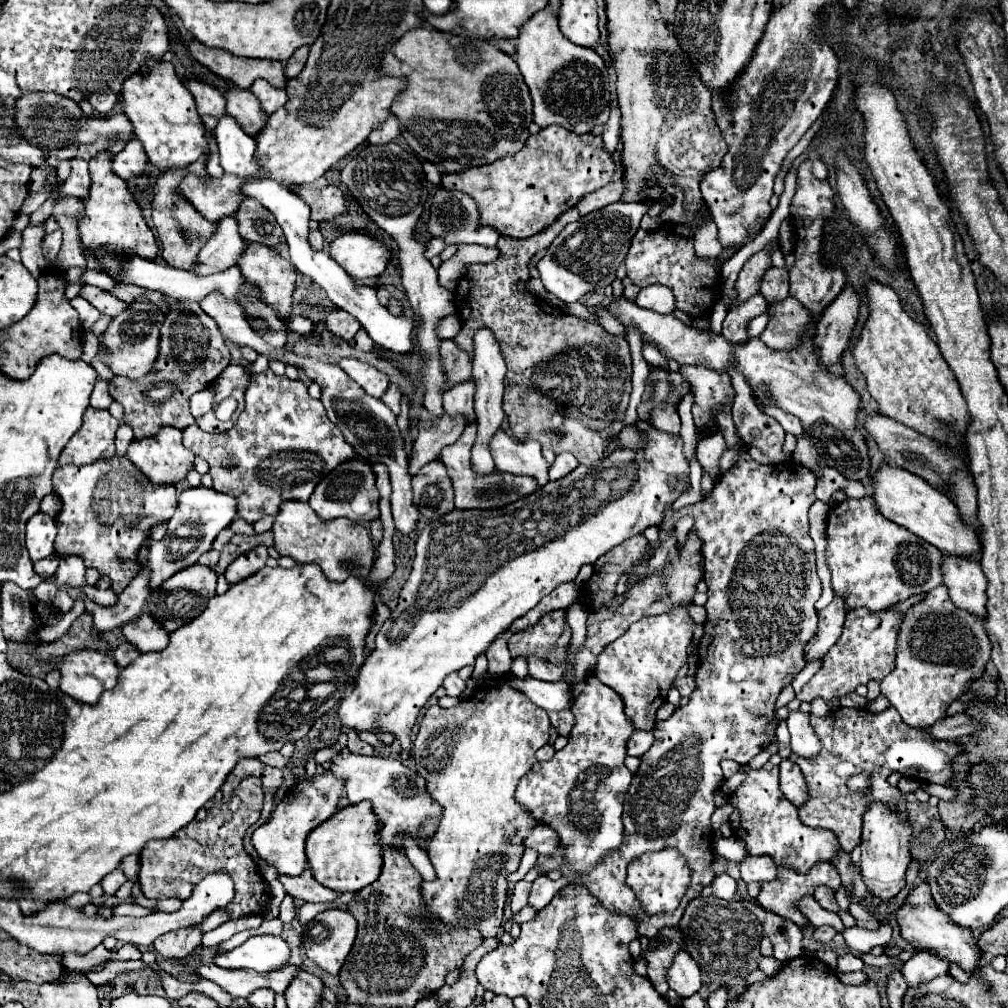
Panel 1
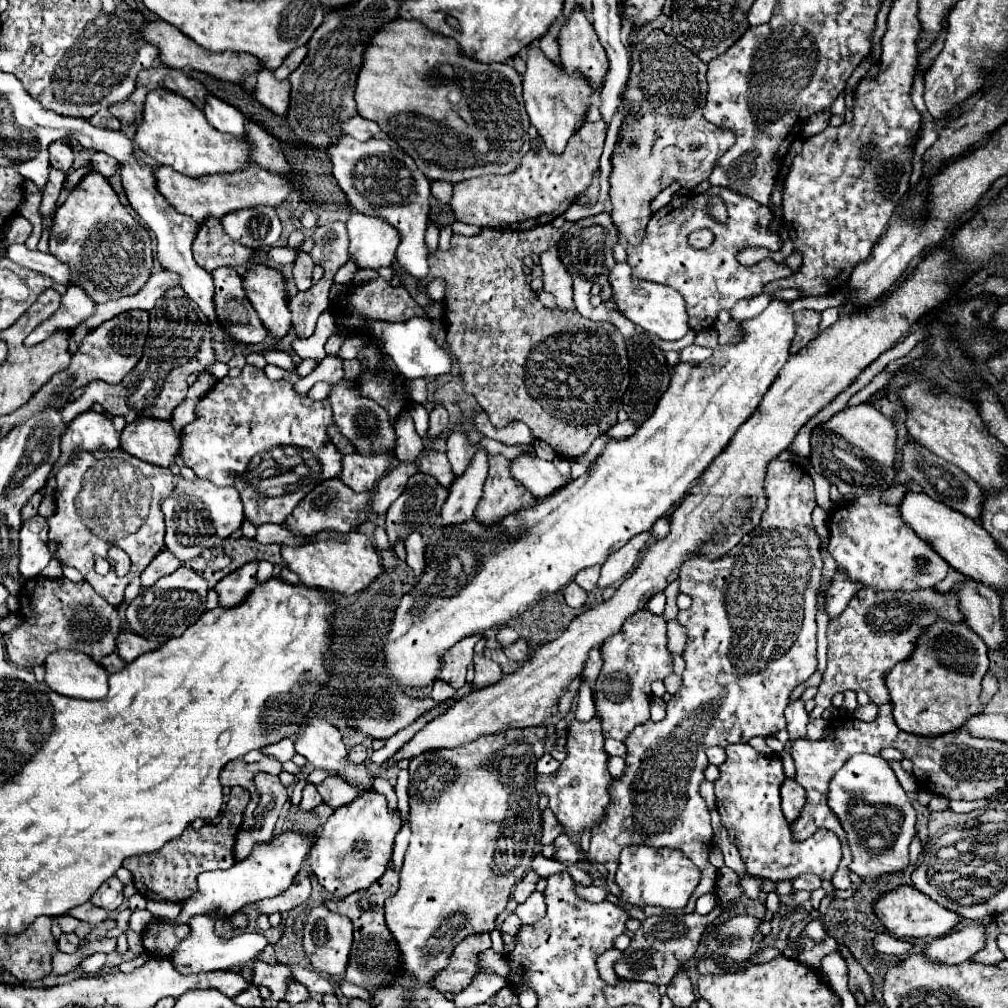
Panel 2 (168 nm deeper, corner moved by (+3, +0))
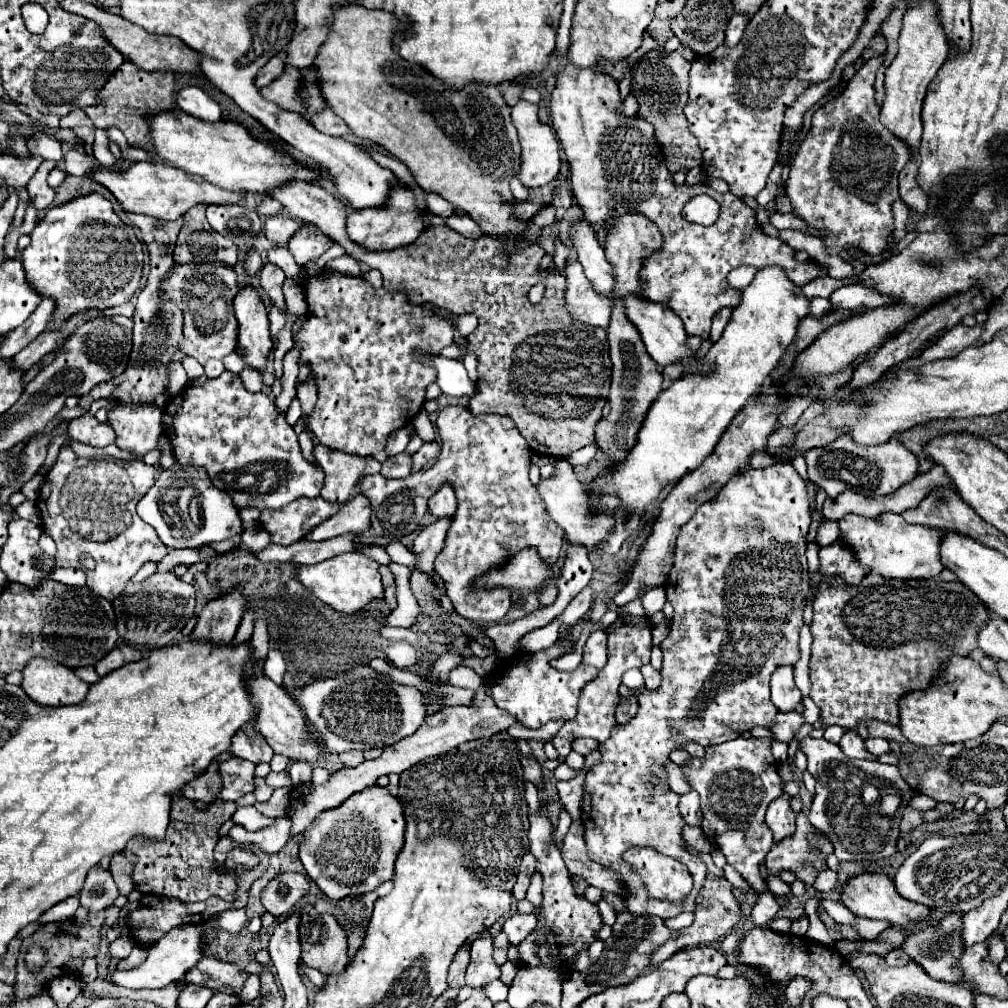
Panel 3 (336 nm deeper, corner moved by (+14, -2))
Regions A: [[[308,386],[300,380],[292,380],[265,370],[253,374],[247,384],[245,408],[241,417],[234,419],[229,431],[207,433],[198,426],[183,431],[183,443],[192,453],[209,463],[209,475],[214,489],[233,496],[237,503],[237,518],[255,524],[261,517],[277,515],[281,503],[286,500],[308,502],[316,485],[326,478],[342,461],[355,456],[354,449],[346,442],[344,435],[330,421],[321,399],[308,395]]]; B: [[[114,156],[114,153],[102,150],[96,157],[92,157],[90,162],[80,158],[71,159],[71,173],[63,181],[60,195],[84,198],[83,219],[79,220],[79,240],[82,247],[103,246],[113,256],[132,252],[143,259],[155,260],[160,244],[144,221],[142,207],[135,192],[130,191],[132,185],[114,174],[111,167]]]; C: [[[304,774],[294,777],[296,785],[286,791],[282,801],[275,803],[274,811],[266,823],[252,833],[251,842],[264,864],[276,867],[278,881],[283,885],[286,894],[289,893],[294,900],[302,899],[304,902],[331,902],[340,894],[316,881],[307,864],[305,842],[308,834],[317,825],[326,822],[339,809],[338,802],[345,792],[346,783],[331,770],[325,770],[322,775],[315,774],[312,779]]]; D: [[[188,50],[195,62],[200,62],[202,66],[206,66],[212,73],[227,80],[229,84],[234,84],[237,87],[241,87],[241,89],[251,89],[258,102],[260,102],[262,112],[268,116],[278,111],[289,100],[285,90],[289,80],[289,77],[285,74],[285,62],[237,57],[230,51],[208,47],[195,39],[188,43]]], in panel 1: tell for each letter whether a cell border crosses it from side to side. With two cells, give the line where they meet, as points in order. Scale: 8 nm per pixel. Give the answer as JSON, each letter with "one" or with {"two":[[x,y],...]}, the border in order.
{"A":"one","B":{"two":[[89,162],[90,186],[84,199]]},"C":{"two":[[307,868],[299,874],[279,875]]},"D":{"two":[[250,88],[258,78],[264,78],[273,86],[284,89]]}}

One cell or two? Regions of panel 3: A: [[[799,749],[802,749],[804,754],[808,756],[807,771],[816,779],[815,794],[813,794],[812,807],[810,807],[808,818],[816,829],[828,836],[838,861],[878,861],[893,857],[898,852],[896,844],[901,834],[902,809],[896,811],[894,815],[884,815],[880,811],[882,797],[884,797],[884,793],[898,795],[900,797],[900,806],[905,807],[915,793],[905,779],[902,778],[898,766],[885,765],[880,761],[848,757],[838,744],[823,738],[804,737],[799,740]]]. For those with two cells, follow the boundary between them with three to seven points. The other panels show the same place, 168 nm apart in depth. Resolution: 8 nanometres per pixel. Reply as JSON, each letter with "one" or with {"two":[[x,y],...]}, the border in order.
{"A":"one"}

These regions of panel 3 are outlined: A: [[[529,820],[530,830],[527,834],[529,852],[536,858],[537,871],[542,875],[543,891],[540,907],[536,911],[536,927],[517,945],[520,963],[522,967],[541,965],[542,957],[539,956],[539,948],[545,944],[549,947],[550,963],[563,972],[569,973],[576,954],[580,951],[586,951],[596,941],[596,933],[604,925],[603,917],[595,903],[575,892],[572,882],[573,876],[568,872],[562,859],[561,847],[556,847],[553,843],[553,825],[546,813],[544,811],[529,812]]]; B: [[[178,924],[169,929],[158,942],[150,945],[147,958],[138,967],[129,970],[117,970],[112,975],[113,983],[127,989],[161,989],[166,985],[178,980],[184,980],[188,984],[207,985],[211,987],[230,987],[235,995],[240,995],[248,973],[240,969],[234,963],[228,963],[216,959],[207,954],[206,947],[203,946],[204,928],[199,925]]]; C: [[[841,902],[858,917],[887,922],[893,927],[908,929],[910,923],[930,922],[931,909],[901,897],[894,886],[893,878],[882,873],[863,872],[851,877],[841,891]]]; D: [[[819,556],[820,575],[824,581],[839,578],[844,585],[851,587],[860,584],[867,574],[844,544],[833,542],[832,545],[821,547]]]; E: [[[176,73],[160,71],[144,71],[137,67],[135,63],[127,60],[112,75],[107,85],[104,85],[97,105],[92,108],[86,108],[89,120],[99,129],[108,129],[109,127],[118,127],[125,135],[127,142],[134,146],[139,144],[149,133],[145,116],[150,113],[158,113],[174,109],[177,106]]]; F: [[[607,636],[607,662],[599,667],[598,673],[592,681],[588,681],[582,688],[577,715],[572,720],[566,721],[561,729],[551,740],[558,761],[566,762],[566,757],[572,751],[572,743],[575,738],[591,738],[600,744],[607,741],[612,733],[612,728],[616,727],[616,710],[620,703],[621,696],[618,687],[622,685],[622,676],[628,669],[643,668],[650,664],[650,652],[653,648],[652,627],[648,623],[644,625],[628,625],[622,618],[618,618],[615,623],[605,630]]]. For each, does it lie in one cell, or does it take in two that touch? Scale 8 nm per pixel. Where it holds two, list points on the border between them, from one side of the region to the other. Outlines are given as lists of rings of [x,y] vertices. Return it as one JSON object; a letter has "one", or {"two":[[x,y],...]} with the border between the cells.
{"A":"one","B":{"two":[[207,954],[194,966],[183,979]]},"C":"one","D":"one","E":"one","F":"one"}

